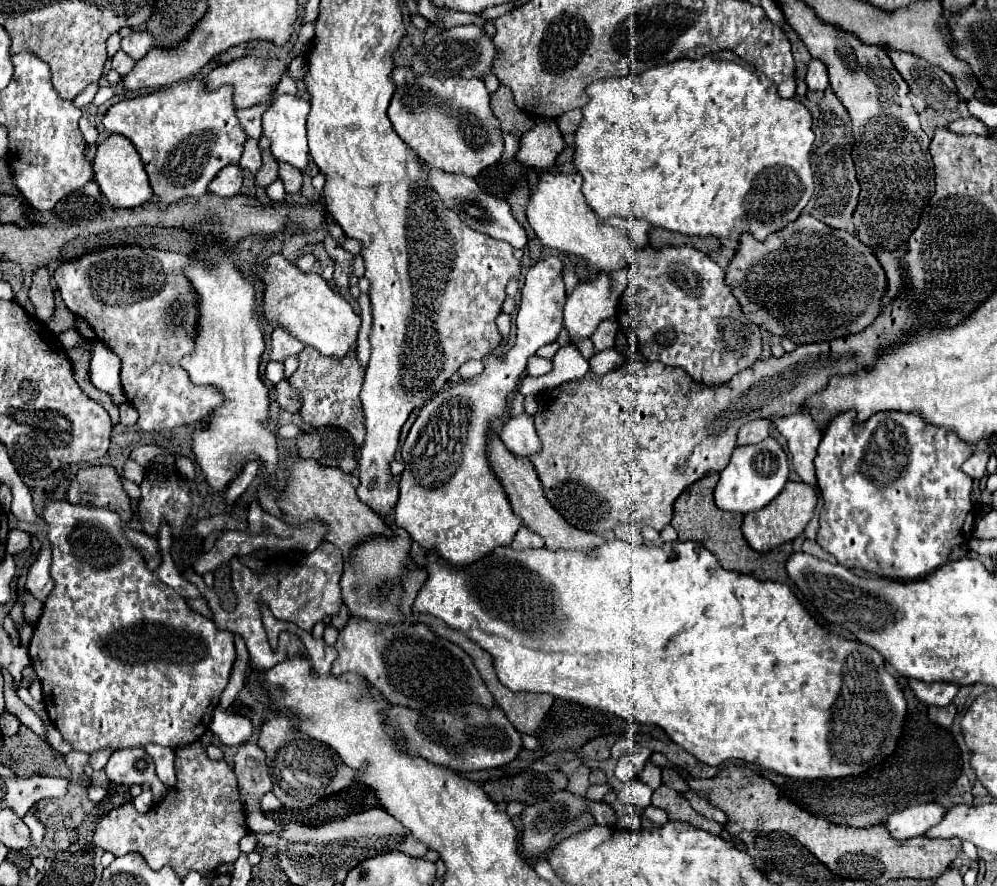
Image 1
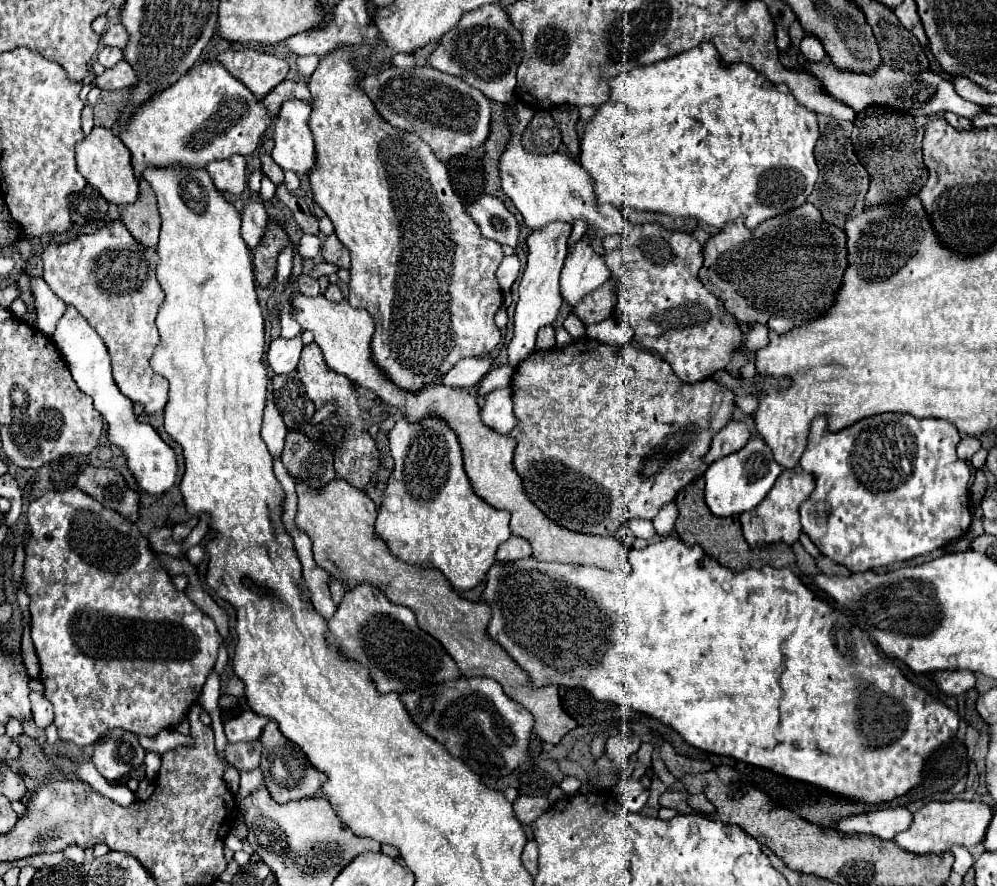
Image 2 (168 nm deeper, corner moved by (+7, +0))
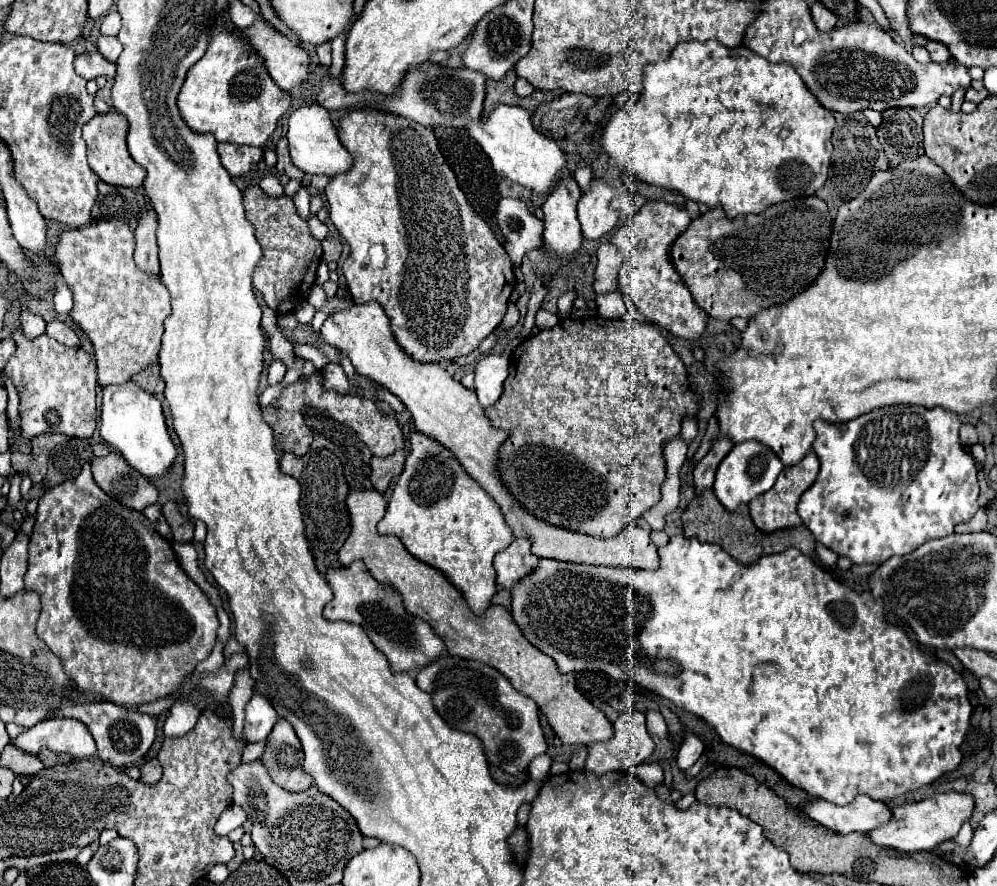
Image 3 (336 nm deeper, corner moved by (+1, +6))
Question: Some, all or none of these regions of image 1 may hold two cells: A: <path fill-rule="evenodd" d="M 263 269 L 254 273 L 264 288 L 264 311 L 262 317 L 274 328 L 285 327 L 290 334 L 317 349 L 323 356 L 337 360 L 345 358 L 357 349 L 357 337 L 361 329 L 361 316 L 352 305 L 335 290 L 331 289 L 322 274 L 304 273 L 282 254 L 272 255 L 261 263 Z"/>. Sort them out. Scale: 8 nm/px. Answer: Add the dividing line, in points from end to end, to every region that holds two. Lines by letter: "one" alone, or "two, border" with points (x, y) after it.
A: one

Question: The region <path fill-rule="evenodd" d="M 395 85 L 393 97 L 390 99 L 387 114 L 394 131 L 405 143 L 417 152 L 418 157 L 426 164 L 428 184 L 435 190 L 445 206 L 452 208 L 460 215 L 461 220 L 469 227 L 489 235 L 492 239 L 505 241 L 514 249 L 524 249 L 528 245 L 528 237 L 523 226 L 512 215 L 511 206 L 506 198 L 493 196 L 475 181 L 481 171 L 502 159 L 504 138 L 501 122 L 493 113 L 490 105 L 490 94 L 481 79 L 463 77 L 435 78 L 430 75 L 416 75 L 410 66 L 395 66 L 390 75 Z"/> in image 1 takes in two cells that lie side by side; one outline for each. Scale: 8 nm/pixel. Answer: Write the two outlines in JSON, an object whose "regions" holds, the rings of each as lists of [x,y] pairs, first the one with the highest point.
{"regions":[[[[395,66],[390,79],[395,85],[387,109],[390,123],[426,166],[477,178],[483,169],[502,159],[501,122],[492,111],[490,94],[481,79],[416,75],[410,66]]],[[[426,166],[426,170],[428,170],[428,184],[431,188],[444,200],[445,206],[452,208],[452,211],[456,211],[461,220],[464,220],[465,224],[469,224],[469,227],[479,231],[479,233],[489,235],[492,239],[505,241],[512,245],[514,249],[524,249],[528,245],[526,231],[512,215],[511,206],[509,206],[506,198],[496,197],[485,192],[475,181],[475,178],[462,174],[447,173],[430,166]]]]}

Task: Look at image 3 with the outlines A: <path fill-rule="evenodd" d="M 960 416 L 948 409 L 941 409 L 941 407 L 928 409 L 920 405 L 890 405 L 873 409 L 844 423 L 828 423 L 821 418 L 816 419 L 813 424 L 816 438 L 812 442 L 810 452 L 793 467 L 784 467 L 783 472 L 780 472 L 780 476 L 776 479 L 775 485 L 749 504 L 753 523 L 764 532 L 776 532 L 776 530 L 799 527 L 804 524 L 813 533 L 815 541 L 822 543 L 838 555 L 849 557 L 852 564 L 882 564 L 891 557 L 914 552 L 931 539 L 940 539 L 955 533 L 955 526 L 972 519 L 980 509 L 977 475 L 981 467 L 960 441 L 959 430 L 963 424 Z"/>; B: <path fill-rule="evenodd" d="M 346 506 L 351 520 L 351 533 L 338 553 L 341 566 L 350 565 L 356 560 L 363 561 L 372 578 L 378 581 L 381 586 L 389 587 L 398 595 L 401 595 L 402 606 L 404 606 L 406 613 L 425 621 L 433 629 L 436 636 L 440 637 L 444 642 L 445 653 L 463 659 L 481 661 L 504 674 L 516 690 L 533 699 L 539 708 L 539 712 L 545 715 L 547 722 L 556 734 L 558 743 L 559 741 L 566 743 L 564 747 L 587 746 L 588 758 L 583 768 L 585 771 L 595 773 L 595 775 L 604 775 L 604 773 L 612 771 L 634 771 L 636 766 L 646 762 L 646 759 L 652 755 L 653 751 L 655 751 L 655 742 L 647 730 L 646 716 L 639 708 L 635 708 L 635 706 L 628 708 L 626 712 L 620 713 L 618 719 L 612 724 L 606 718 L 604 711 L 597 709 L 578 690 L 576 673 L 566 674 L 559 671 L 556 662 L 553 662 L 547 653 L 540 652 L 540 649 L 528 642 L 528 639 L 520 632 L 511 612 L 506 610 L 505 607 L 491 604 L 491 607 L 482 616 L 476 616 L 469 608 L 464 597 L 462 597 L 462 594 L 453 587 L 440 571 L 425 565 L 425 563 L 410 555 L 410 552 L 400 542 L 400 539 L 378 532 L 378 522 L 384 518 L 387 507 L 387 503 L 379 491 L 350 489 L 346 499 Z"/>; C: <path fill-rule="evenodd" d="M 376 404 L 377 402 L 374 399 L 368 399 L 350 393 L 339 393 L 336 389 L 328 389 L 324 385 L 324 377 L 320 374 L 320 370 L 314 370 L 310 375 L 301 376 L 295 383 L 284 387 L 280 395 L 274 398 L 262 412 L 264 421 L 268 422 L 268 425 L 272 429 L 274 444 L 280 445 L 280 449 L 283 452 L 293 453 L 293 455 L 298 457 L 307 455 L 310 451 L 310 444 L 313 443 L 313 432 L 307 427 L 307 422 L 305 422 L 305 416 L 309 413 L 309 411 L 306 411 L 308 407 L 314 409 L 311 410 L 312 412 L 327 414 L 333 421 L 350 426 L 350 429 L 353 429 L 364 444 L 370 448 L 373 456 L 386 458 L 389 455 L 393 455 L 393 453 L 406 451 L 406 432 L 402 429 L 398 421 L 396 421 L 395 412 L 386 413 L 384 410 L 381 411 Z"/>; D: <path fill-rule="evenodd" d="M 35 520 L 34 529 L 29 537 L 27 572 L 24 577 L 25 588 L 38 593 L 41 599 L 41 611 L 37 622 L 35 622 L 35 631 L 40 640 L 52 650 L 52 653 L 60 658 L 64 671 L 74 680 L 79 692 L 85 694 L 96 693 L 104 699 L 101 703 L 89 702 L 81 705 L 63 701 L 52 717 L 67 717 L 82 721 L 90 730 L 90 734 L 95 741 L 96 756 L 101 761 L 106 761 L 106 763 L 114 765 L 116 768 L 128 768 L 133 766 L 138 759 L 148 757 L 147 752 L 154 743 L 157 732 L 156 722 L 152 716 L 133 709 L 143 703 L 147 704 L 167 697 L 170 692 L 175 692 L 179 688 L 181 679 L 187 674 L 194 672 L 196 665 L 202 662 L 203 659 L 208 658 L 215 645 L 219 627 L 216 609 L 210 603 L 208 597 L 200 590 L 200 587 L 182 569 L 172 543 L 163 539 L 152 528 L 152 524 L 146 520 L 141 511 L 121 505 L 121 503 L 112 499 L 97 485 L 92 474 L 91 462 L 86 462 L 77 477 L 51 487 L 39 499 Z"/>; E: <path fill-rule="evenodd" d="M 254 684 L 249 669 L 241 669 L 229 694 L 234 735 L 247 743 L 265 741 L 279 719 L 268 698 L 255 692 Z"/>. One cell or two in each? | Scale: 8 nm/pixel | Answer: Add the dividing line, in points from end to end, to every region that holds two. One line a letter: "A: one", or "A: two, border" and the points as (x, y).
A: two, border (811, 450), (817, 456), (818, 472), (796, 505), (796, 512), (803, 523)
B: two, border (613, 724), (614, 732), (607, 740), (591, 742), (587, 746)
C: one
D: two, border (103, 702), (108, 701), (120, 707), (132, 709)
E: two, border (254, 691), (244, 705), (244, 717), (240, 731), (241, 738)

